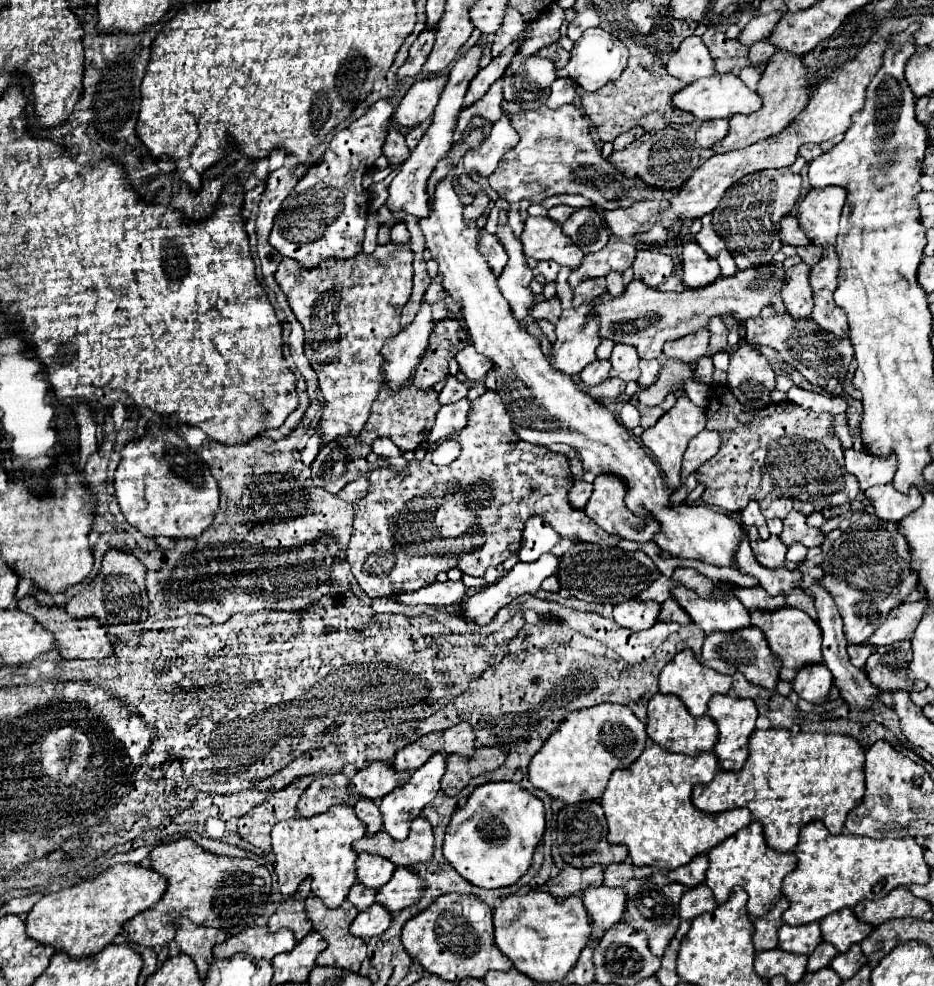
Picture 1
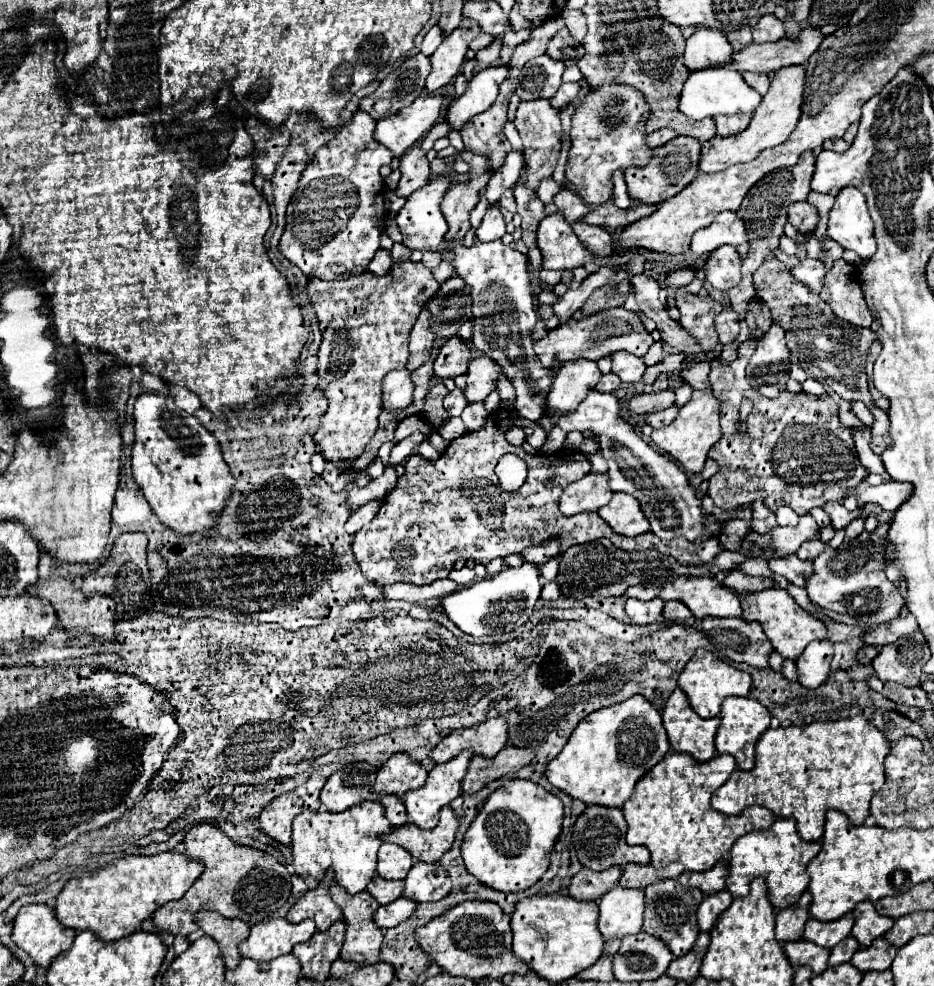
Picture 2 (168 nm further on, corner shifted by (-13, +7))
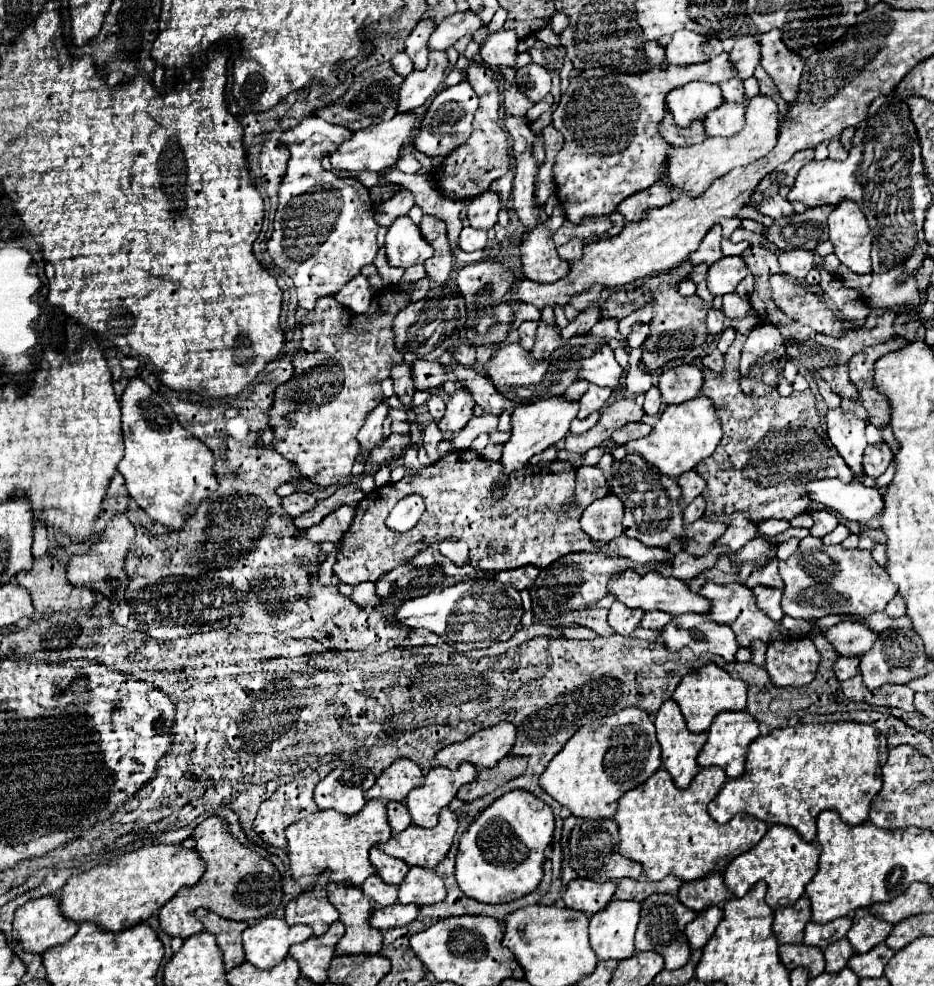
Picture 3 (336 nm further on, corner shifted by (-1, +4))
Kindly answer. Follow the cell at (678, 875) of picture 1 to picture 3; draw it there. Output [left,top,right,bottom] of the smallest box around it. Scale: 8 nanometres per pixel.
[678,873,732,913]

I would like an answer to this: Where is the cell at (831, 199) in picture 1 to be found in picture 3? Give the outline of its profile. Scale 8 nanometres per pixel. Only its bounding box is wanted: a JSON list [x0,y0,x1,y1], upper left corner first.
[828,201,872,275]

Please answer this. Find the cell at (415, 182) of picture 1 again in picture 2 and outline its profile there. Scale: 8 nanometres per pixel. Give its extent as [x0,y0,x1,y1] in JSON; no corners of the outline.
[396,158,458,250]

